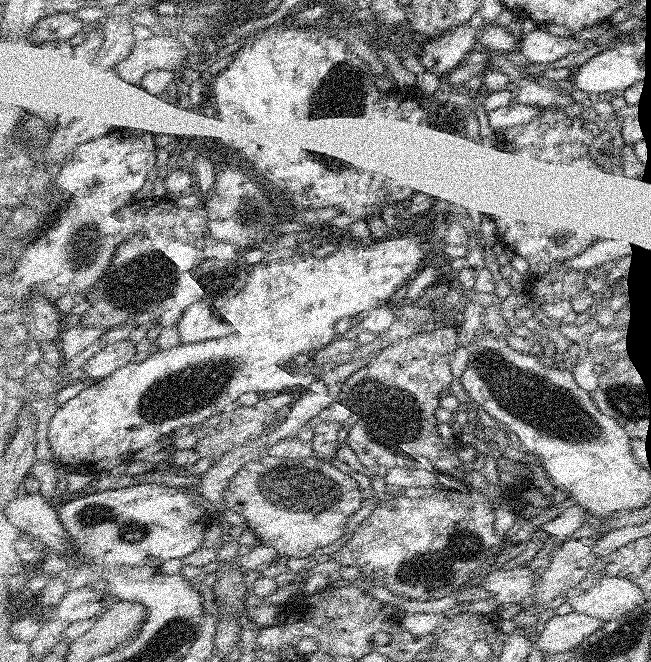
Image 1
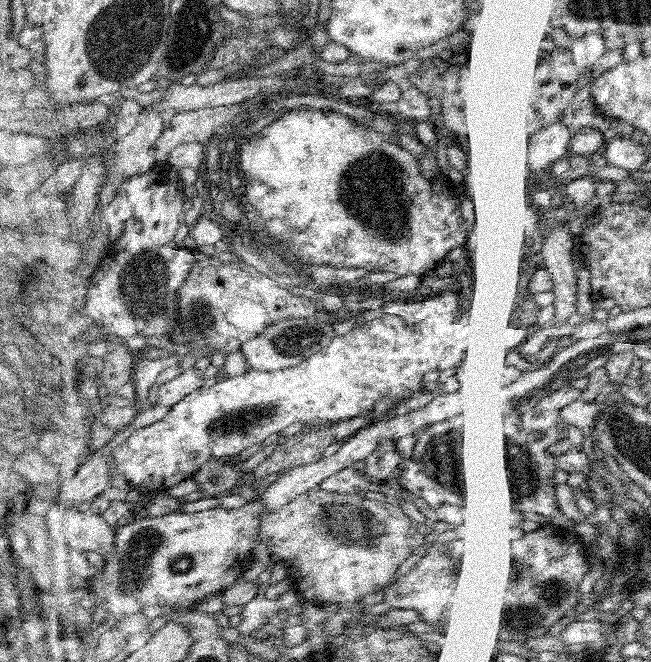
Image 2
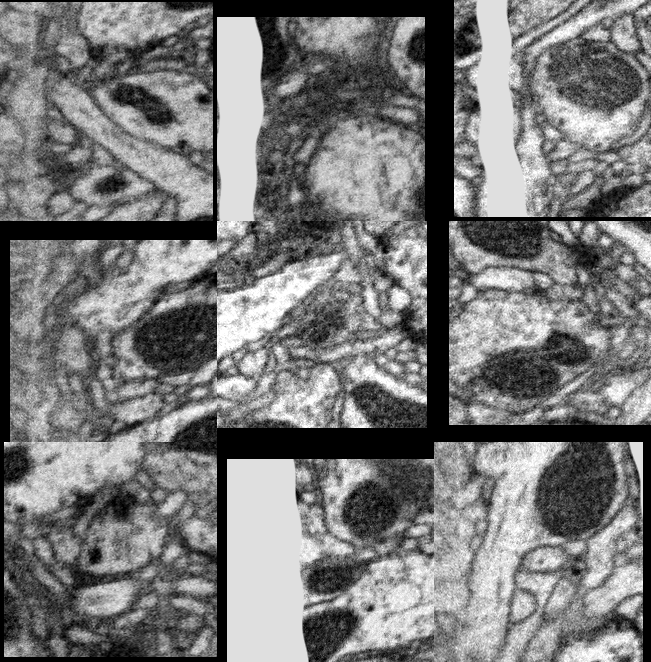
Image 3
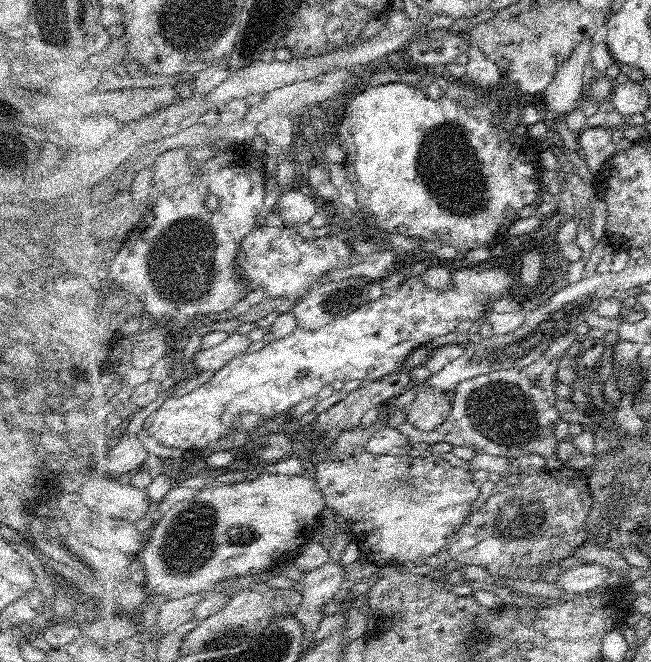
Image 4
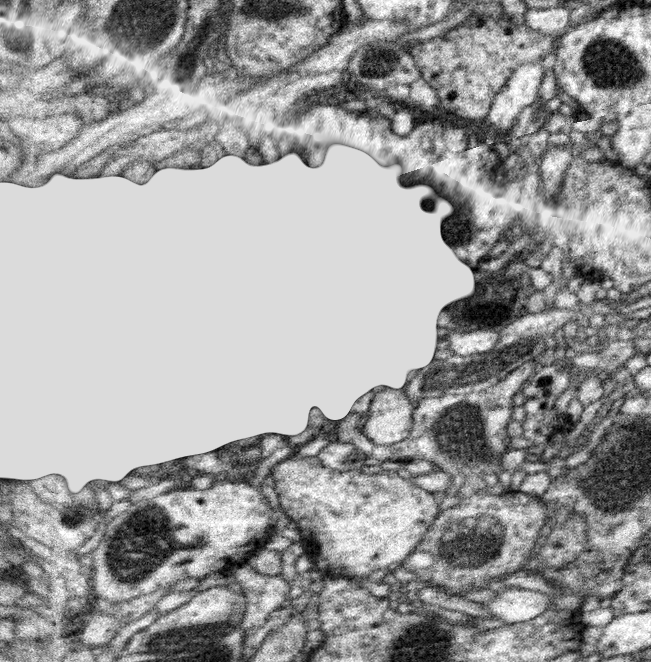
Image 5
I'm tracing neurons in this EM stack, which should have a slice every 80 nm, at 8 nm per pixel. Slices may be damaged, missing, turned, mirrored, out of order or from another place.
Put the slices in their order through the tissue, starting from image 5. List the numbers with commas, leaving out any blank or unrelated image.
5, 4, 2, 1, 3

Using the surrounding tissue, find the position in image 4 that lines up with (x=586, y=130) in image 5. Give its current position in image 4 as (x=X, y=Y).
(x=623, y=106)

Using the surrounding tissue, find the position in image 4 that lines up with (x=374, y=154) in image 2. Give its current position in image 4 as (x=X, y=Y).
(x=443, y=118)

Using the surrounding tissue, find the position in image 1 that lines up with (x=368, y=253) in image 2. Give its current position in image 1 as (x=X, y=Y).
(x=321, y=201)

